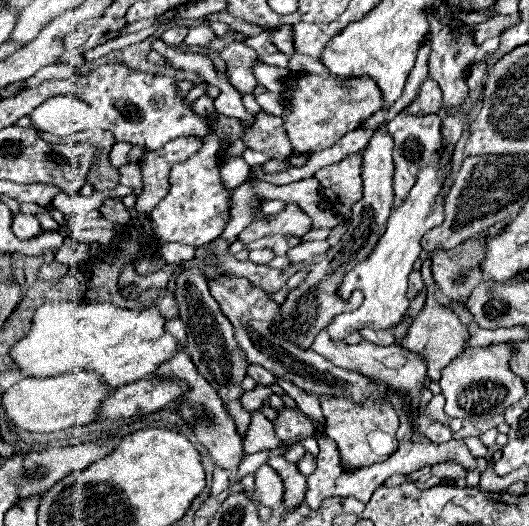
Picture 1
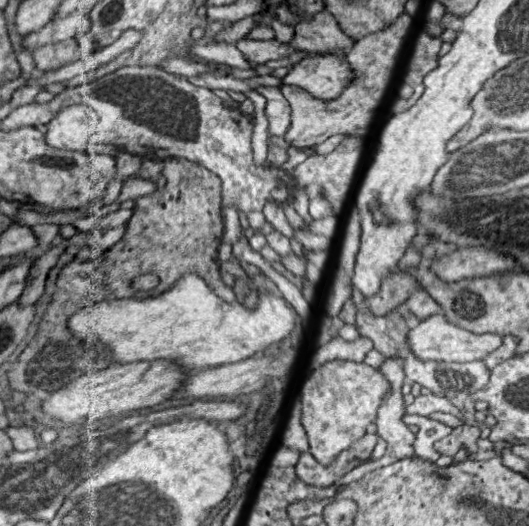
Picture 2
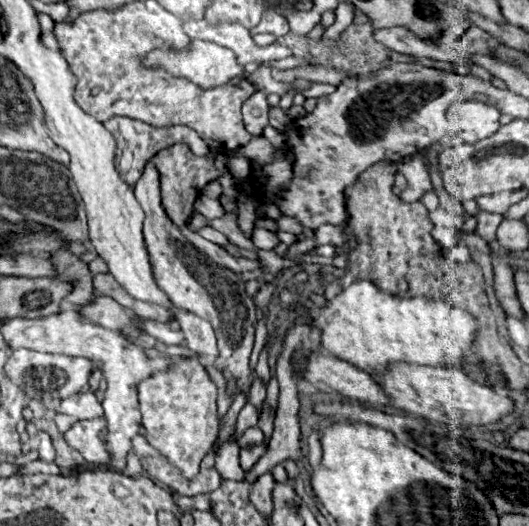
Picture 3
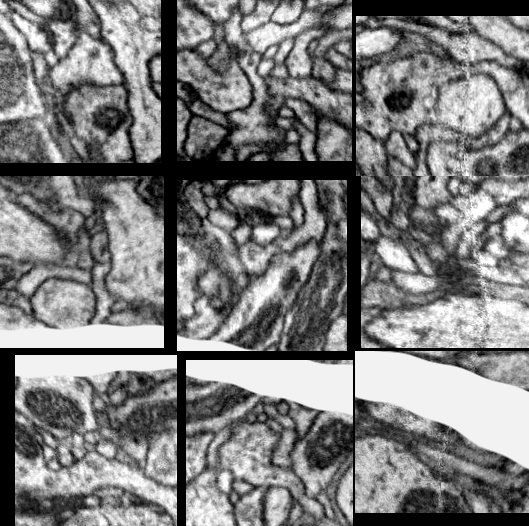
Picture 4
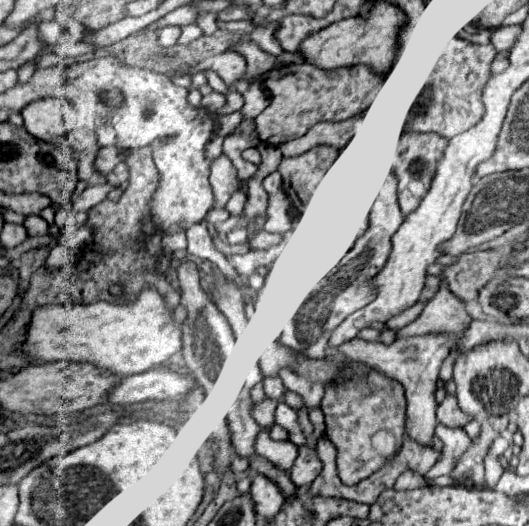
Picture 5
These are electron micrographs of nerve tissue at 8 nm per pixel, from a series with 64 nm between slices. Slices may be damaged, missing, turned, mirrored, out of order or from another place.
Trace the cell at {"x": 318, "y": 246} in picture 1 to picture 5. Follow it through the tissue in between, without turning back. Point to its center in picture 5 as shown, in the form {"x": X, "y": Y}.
{"x": 264, "y": 240}

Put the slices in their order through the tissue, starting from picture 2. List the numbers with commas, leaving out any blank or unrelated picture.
2, 3, 5, 1, 4

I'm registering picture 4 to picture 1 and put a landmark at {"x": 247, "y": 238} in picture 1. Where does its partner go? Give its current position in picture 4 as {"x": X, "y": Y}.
{"x": 283, "y": 210}

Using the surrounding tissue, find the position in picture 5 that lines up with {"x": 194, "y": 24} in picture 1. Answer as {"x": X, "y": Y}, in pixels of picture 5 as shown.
{"x": 184, "y": 28}

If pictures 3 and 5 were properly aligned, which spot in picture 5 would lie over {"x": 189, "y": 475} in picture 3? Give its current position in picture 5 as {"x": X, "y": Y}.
{"x": 351, "y": 479}

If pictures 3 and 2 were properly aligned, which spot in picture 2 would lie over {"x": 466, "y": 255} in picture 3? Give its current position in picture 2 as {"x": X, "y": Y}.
{"x": 75, "y": 260}

